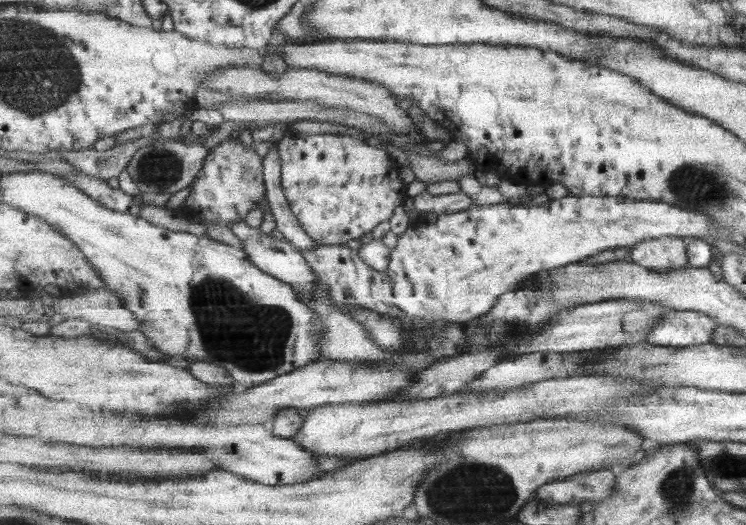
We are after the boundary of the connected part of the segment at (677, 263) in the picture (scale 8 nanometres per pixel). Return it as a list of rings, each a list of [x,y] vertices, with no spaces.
[[[662,236],[637,243],[630,249],[630,256],[639,263],[657,272],[667,272],[689,265],[688,242],[678,236]]]

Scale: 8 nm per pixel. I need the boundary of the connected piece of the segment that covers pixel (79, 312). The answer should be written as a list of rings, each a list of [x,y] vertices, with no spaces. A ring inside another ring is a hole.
[[[109,288],[100,289],[88,289],[81,295],[66,296],[63,300],[57,300],[57,310],[59,313],[67,317],[67,319],[79,319],[91,324],[101,324],[103,326],[109,326],[111,328],[119,329],[124,332],[131,332],[131,330],[139,330],[139,324],[143,321],[139,321],[139,318],[135,317],[135,314],[131,312],[131,309],[124,307],[121,300],[115,293]]]

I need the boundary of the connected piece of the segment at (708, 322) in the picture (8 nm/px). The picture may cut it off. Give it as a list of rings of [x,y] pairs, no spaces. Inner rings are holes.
[[[670,310],[650,332],[648,342],[664,347],[687,347],[712,342],[718,320],[703,312]]]

